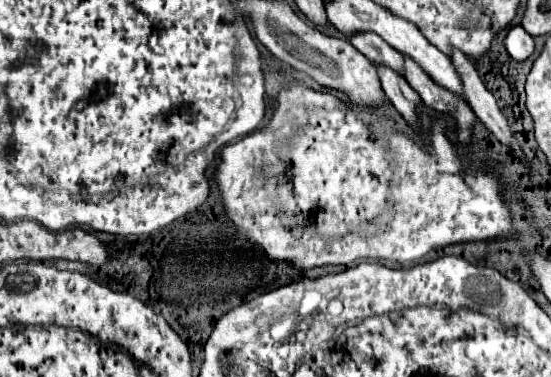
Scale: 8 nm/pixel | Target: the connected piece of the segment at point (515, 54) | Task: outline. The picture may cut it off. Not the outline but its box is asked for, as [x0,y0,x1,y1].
[505,25,535,61]

